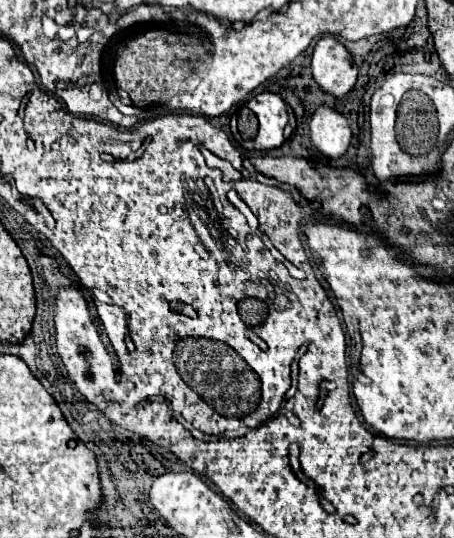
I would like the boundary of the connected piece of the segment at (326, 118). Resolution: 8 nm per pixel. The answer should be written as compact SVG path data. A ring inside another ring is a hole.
M320 105L310 121L310 133L314 147L326 157L340 157L350 145L352 131L342 113Z

